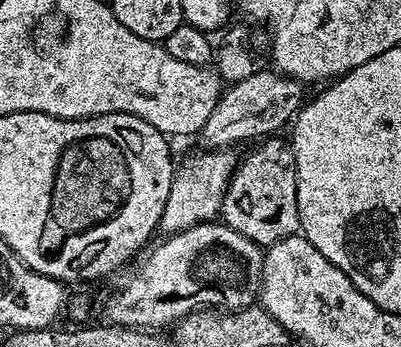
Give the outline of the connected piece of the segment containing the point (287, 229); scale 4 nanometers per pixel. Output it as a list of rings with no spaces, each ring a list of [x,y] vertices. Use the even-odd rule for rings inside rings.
[[[273,135],[261,140],[252,147],[257,149],[252,149],[245,157],[239,158],[224,196],[223,224],[238,231],[238,235],[246,235],[246,239],[261,247],[300,233],[296,164],[291,144],[287,140],[279,141],[280,139]]]

